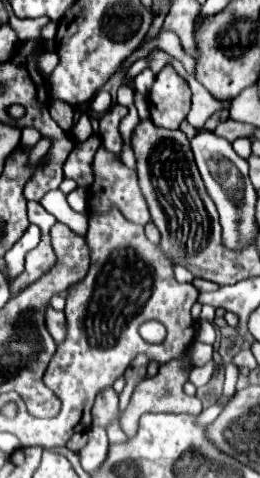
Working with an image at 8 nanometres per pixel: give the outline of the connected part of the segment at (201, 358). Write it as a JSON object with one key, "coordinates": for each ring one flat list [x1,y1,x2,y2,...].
{"coordinates":[[195,342,192,349,192,364,193,366,204,366,208,361,213,358,214,349,212,345]]}

